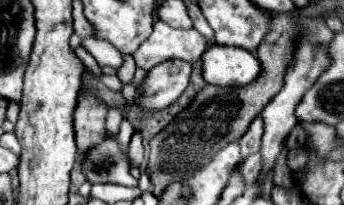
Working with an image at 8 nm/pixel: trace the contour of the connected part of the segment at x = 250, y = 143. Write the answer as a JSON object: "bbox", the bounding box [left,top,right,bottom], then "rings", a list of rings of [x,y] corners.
{"bbox":[240,116,264,158],"rings":[[[260,116],[254,118],[254,122],[250,124],[248,132],[240,138],[240,148],[242,148],[242,158],[248,158],[250,154],[260,150],[260,138],[264,134],[264,122]]]}

